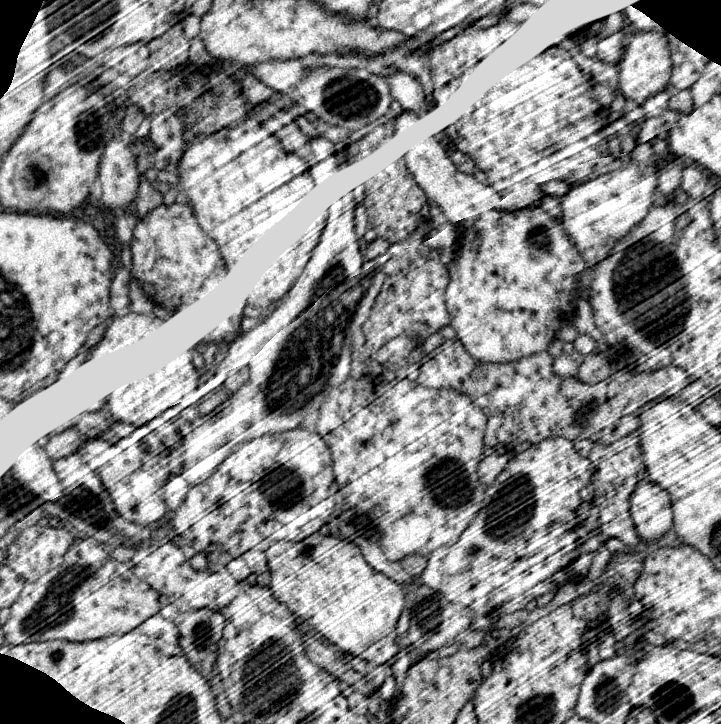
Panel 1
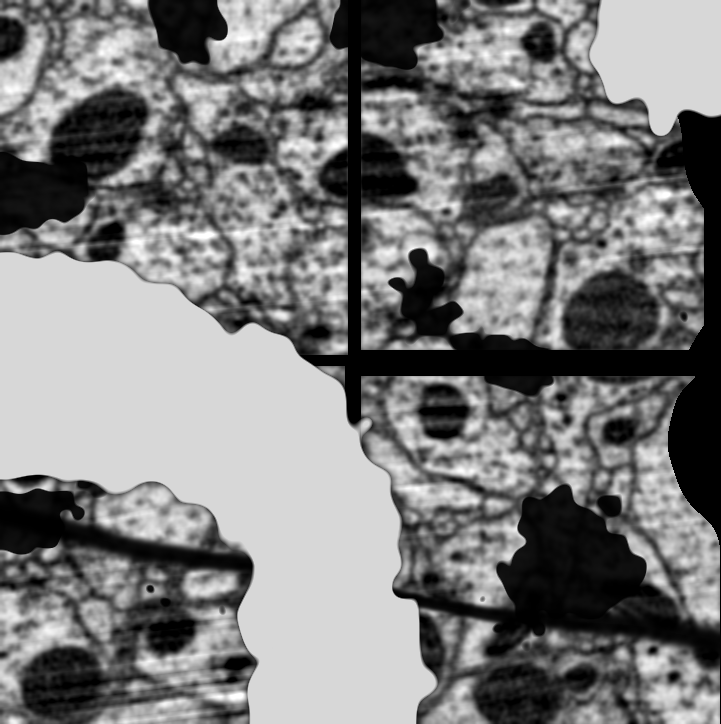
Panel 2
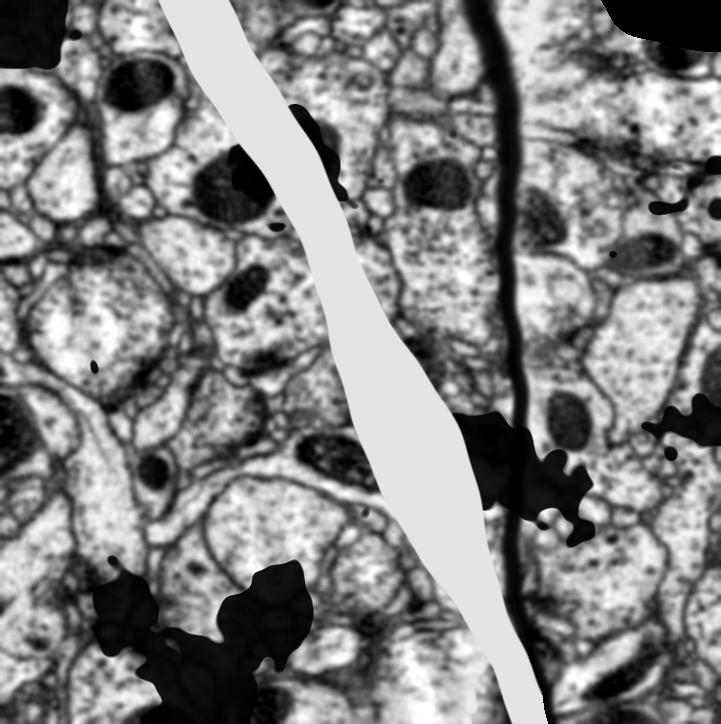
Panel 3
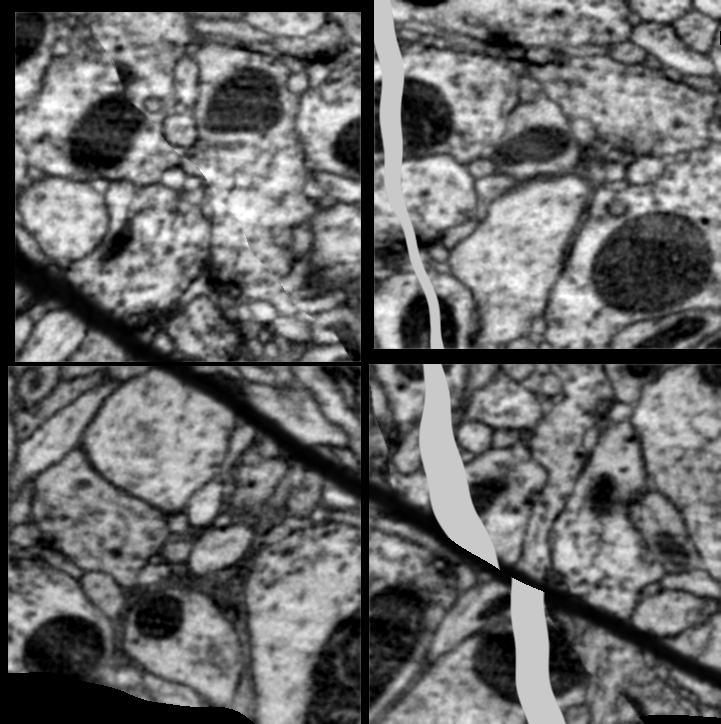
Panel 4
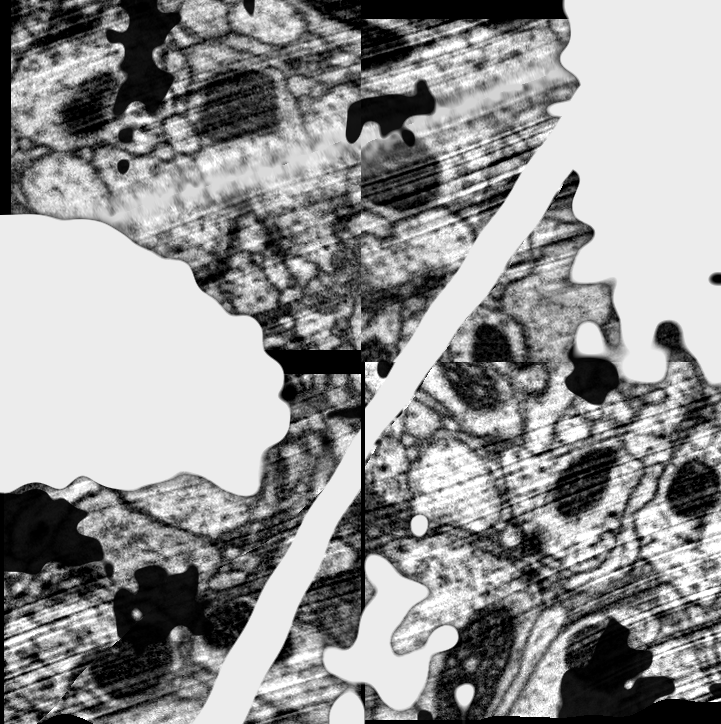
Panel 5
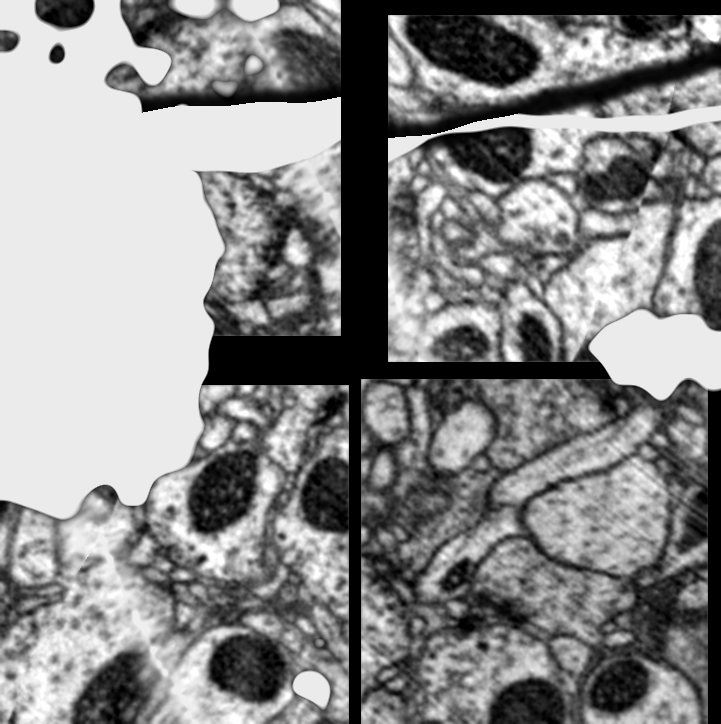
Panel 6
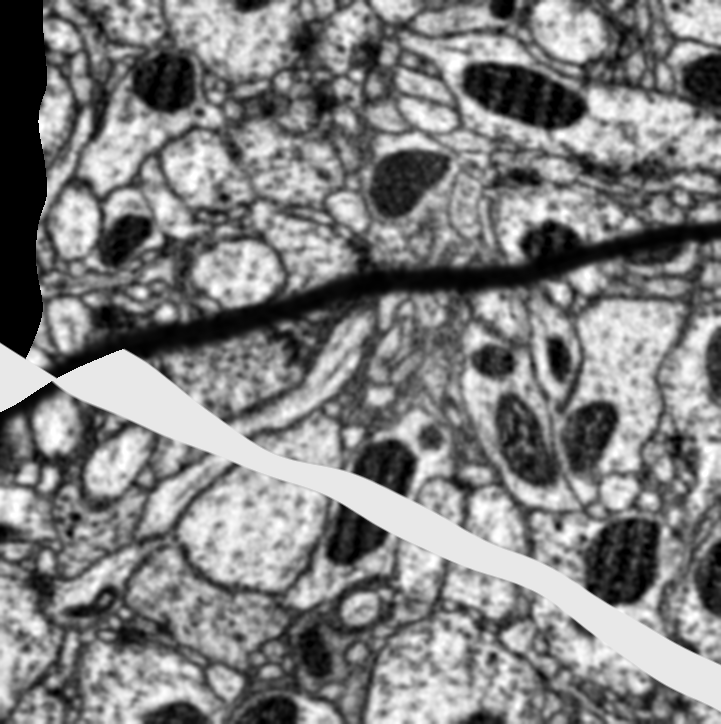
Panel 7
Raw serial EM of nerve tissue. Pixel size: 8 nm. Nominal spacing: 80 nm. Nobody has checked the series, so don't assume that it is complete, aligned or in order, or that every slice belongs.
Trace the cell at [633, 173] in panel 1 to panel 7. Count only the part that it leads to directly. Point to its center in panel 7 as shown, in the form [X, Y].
[246, 272]

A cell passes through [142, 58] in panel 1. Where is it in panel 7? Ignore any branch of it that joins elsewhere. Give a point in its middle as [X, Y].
[227, 683]

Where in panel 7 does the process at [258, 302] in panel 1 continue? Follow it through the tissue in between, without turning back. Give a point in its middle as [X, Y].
[259, 522]

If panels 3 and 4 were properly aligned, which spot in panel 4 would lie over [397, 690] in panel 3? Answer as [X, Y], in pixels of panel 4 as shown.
[271, 599]

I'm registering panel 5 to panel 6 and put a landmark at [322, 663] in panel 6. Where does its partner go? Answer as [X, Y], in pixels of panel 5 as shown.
[669, 649]

